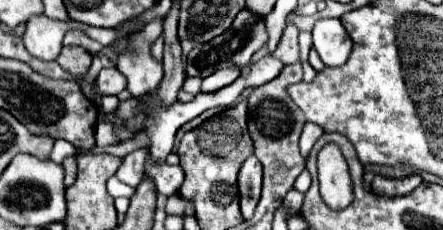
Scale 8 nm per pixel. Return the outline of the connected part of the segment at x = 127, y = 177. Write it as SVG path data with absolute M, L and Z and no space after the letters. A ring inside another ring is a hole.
M138 148L138 150L126 154L122 158L122 164L120 164L118 172L116 172L118 180L136 188L142 182L142 178L144 178L146 156L148 156L148 148Z

